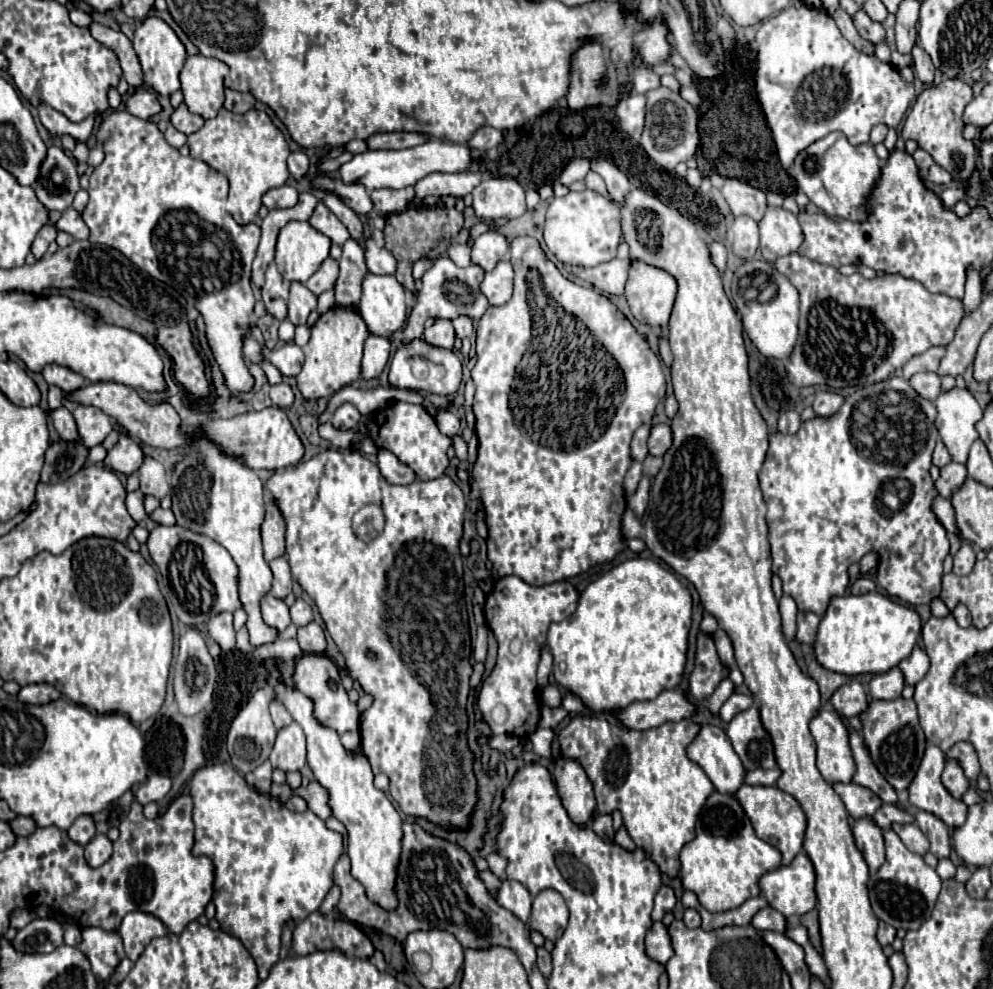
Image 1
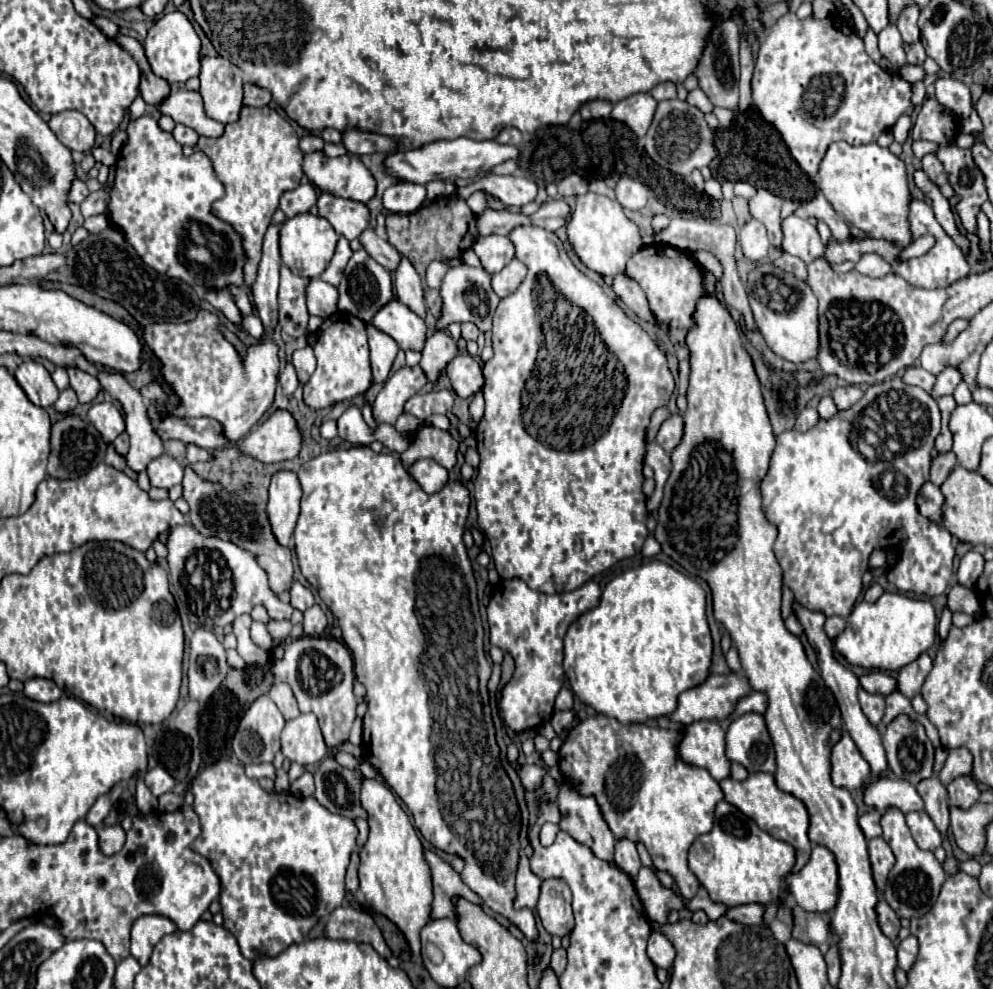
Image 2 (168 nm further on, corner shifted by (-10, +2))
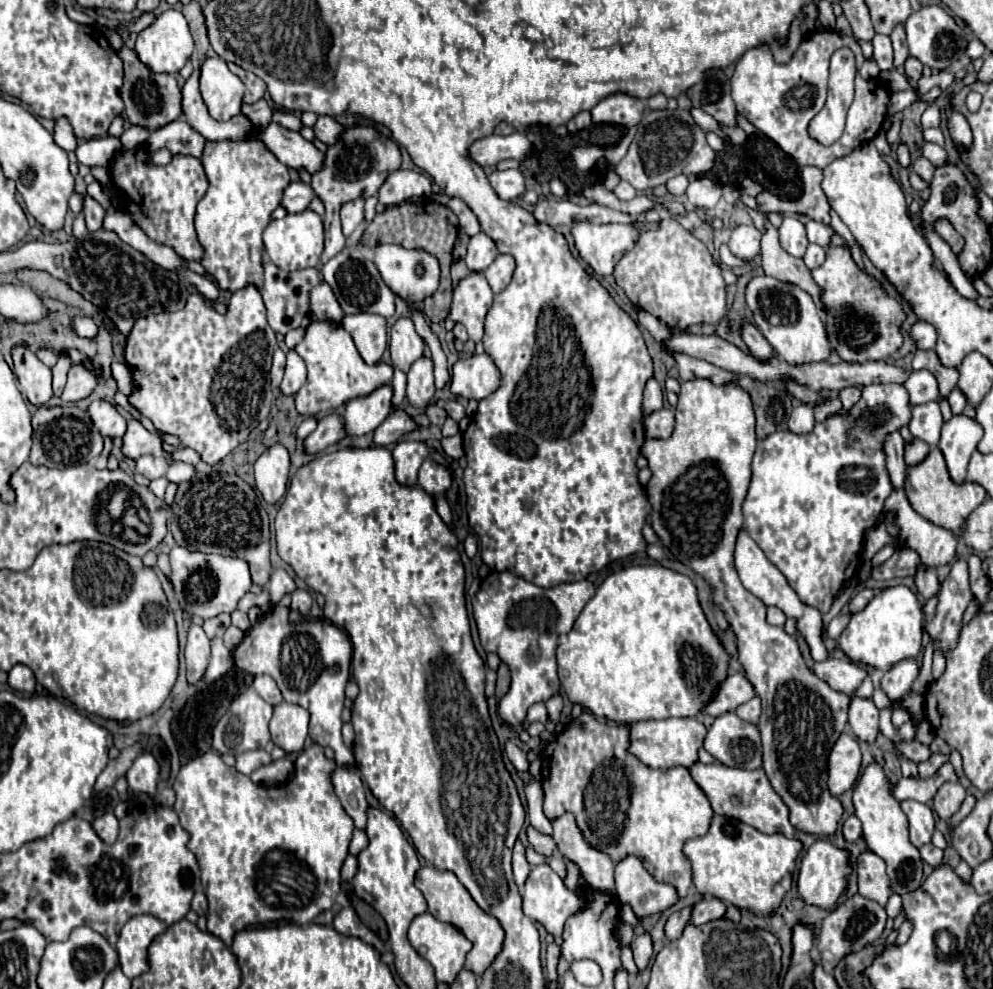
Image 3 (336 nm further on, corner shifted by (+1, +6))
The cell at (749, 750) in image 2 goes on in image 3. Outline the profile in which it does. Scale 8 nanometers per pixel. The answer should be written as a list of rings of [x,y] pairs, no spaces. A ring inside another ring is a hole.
[[[725,713],[713,721],[705,735],[705,751],[727,767],[759,769],[761,737],[759,729],[735,713]]]

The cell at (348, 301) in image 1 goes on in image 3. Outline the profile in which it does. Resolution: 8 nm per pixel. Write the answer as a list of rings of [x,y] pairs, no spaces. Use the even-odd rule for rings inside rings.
[[[345,247],[333,259],[329,259],[321,267],[323,279],[333,289],[343,311],[349,313],[377,313],[383,317],[391,317],[395,313],[395,293],[385,285],[373,261],[365,259],[357,247]]]

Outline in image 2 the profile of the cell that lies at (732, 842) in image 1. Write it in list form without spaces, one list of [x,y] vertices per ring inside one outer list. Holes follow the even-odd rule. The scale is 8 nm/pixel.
[[[720,801],[714,811],[714,827],[710,833],[700,835],[688,853],[688,865],[690,871],[698,877],[700,885],[708,891],[710,899],[714,903],[724,903],[726,907],[738,907],[748,903],[772,903],[780,895],[780,883],[786,873],[794,867],[794,847],[770,837],[766,831],[762,831],[750,817],[746,817],[740,809],[730,805],[728,801]]]

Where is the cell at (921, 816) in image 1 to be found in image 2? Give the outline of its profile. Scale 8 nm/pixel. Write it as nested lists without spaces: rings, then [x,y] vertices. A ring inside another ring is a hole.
[[[930,777],[924,779],[916,785],[920,797],[924,799],[926,805],[926,813],[930,815],[930,819],[934,821],[936,829],[942,833],[942,837],[946,837],[948,827],[950,827],[950,815],[948,815],[948,793],[946,787],[938,781],[938,777]]]

